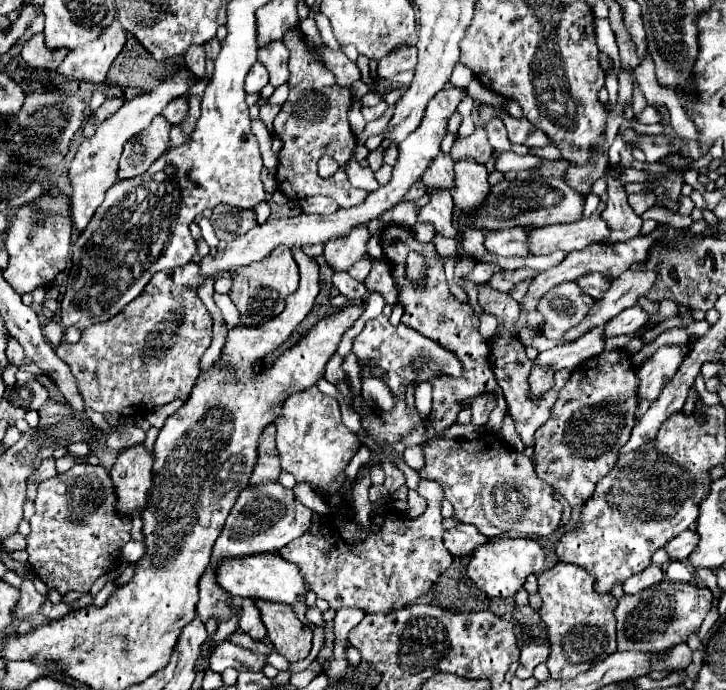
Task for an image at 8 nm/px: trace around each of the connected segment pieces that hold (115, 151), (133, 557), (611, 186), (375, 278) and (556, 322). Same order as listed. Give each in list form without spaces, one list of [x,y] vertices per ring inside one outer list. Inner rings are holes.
[[[182,68],[178,70],[176,74],[168,76],[158,88],[154,88],[152,92],[146,92],[146,94],[138,94],[130,100],[126,100],[116,114],[108,116],[104,122],[100,122],[100,126],[96,128],[96,134],[92,138],[86,138],[84,144],[80,144],[78,148],[78,158],[72,160],[70,164],[70,172],[68,172],[68,178],[70,178],[70,184],[72,184],[72,222],[74,222],[74,228],[78,232],[82,232],[88,222],[92,220],[96,208],[104,202],[104,194],[106,190],[118,180],[116,178],[116,166],[118,166],[118,160],[120,160],[120,154],[122,154],[122,148],[124,144],[136,136],[138,132],[142,132],[154,116],[160,114],[160,110],[174,98],[180,98],[180,96],[188,96],[188,90],[190,86],[196,82],[196,76],[188,70],[188,68]]]
[[[130,540],[122,550],[120,550],[120,556],[126,560],[126,562],[137,562],[146,553],[146,547],[142,541]]]
[[[608,176],[608,202],[606,202],[606,210],[602,212],[602,218],[606,218],[606,224],[610,228],[610,236],[602,240],[606,244],[630,240],[640,232],[642,218],[634,214],[634,210],[630,208],[620,178]]]
[[[384,260],[372,262],[372,270],[366,276],[366,282],[364,284],[366,284],[368,290],[382,294],[382,298],[386,300],[386,304],[390,304],[390,306],[398,304],[398,290],[396,290],[396,286],[392,282],[388,264]]]
[[[566,282],[564,286],[550,290],[544,296],[544,302],[540,302],[540,312],[546,318],[544,336],[550,340],[562,338],[564,332],[568,332],[584,318],[584,314],[588,314],[592,304],[594,300],[576,282]]]

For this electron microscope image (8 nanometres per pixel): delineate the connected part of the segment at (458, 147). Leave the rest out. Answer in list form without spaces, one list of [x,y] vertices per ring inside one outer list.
[[[478,126],[470,136],[458,138],[450,150],[452,158],[474,158],[480,164],[488,162],[490,154],[492,154],[492,146],[482,126]]]

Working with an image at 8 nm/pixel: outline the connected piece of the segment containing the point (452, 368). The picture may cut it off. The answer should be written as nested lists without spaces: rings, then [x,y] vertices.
[[[378,316],[374,320],[368,320],[364,330],[354,338],[352,352],[360,360],[372,360],[376,366],[380,366],[386,376],[384,382],[398,398],[406,398],[406,386],[410,382],[422,382],[432,380],[440,370],[448,370],[450,374],[460,374],[460,362],[456,362],[448,350],[436,346],[430,338],[424,338],[422,334],[416,334],[416,330],[408,326],[392,326],[386,316]]]

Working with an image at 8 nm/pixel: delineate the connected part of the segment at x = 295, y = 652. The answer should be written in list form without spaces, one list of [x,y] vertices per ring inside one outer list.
[[[256,602],[262,614],[262,622],[268,630],[268,638],[274,644],[276,652],[282,654],[290,664],[306,658],[312,648],[310,628],[296,618],[288,604],[276,602]]]

